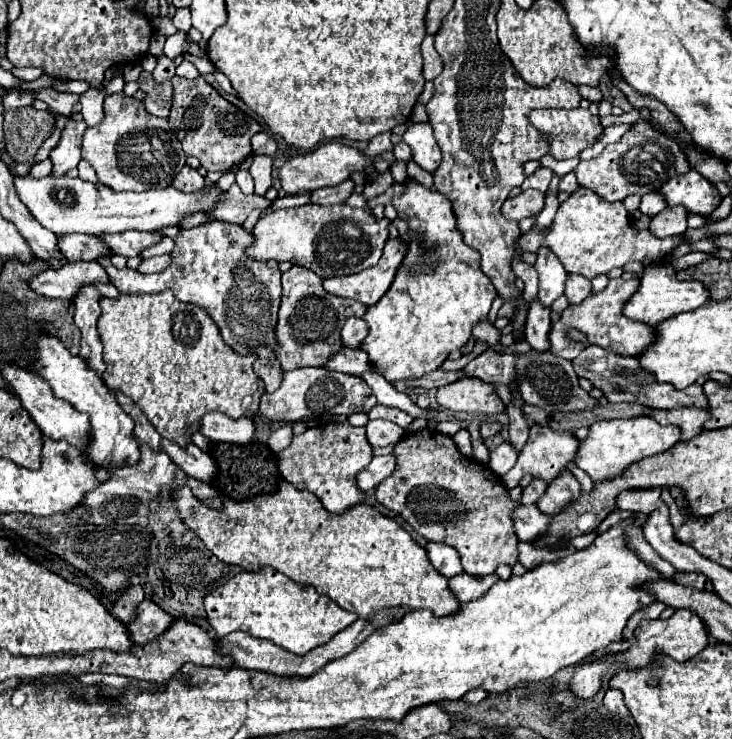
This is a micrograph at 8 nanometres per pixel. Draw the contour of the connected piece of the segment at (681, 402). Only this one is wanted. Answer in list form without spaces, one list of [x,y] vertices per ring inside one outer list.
[[[587,345],[575,359],[573,359],[573,369],[579,377],[589,379],[597,389],[605,393],[605,397],[611,403],[639,403],[639,405],[649,405],[657,409],[675,409],[675,407],[697,407],[697,409],[707,409],[707,399],[703,393],[701,385],[689,385],[687,389],[679,391],[673,385],[659,383],[655,381],[655,375],[647,373],[637,357],[623,357],[611,351],[605,351],[601,347],[591,347]]]

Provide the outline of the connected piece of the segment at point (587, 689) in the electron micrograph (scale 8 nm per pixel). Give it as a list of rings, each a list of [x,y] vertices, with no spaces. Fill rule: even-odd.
[[[591,663],[591,665],[583,665],[581,669],[577,669],[577,673],[571,679],[571,689],[577,697],[589,699],[593,697],[599,689],[601,689],[601,677],[607,675],[607,679],[615,673],[615,669],[611,667],[611,663]]]

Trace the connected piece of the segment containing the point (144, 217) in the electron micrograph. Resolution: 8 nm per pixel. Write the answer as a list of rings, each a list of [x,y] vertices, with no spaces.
[[[25,175],[15,179],[15,189],[31,215],[55,235],[87,233],[97,237],[123,231],[161,231],[163,227],[179,225],[185,217],[195,213],[211,213],[211,209],[215,209],[225,195],[225,191],[221,191],[215,183],[195,193],[179,193],[179,189],[173,189],[173,185],[167,189],[149,189],[143,193],[117,193],[107,189],[107,185],[71,179],[67,175],[45,179],[33,179],[31,175]]]

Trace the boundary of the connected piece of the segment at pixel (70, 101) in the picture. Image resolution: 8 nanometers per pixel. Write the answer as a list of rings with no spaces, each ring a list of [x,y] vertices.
[[[33,89],[31,93],[35,93],[35,99],[41,99],[49,105],[49,109],[53,113],[61,113],[61,115],[71,115],[71,107],[77,103],[77,95],[63,95],[59,91],[51,89]]]

